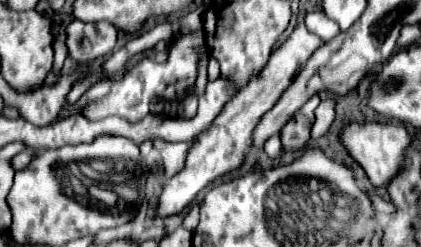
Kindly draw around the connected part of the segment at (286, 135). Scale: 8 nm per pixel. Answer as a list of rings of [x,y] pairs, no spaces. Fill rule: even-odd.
[[[313,95],[295,115],[293,119],[283,127],[281,137],[283,137],[283,147],[289,151],[299,151],[303,149],[303,145],[307,145],[309,141],[309,133],[311,133],[311,125],[315,121],[315,109],[319,105],[319,97]]]

